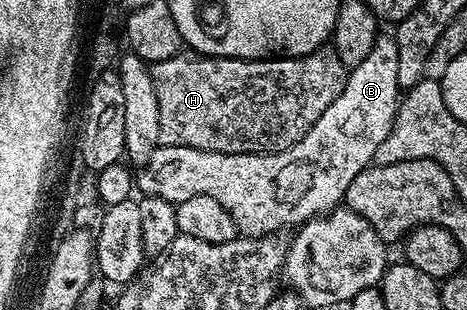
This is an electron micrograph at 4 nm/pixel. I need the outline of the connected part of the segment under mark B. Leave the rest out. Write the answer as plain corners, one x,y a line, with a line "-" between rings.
379,35
376,43
372,47
372,51
368,51
368,59
364,59
364,63
353,66
346,74
346,86
344,91
340,91
338,98
332,103
332,107
328,107
328,111
324,111
324,115
320,115
320,119
316,119
314,126
306,132
304,139
300,139
292,147
288,147
279,153
213,153
212,151
200,151
192,147
180,147
179,145
159,145
152,157
148,159
148,163
139,166
134,175
134,183
139,194
148,197
159,197
165,201
173,201
175,203
195,197
203,193
212,199
216,199
216,203
220,203
220,207
224,207
224,211
228,211
228,215
232,215
232,219
236,223
239,234
248,237
265,237
267,235
277,234
282,231
285,225
294,224
294,227
301,227
306,222
311,221
314,217
321,217
330,212
331,209
339,208
343,204
348,187
352,183
352,179
356,179
356,175
360,175
360,171
364,171
374,161
376,155
376,147
380,147
380,143
384,143
384,139
388,139
388,135
394,126
394,116
398,113
398,103
400,100
400,90
398,88
398,64
396,51
396,43
393,36

